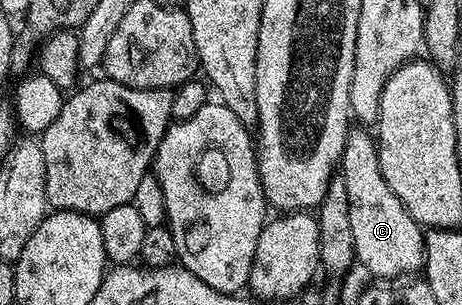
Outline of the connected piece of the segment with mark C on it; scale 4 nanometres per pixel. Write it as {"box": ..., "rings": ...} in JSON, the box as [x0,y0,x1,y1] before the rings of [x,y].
{"box":[340,128,426,280],"rings":[[[354,128],[351,129],[350,135],[346,138],[346,143],[344,144],[344,152],[342,153],[342,161],[340,163],[340,176],[348,184],[348,213],[352,219],[352,237],[356,240],[354,245],[354,256],[357,265],[363,266],[370,274],[375,274],[375,279],[378,280],[398,280],[401,274],[410,274],[406,276],[414,276],[414,274],[423,269],[426,264],[426,235],[424,233],[423,227],[419,226],[418,221],[414,219],[413,216],[404,208],[404,204],[400,204],[400,200],[396,196],[396,192],[392,192],[392,188],[388,188],[388,180],[384,180],[384,172],[380,172],[380,156],[378,155],[378,144],[373,133],[370,134],[366,128]]]}

